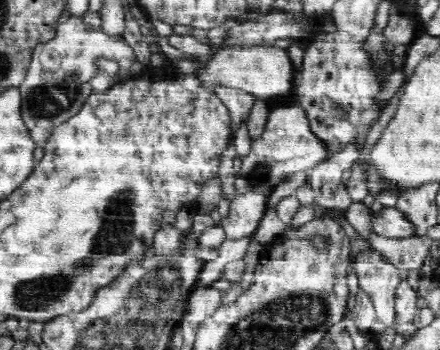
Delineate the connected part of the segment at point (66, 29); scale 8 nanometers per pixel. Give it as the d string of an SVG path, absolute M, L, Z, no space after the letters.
M69 20L59 25L55 37L34 49L25 79L18 90L22 99L22 119L35 144L44 144L53 129L75 116L93 93L88 81L98 70L94 63L98 58L128 65L136 60L133 49L123 38L111 39L99 29L87 29L82 20Z

